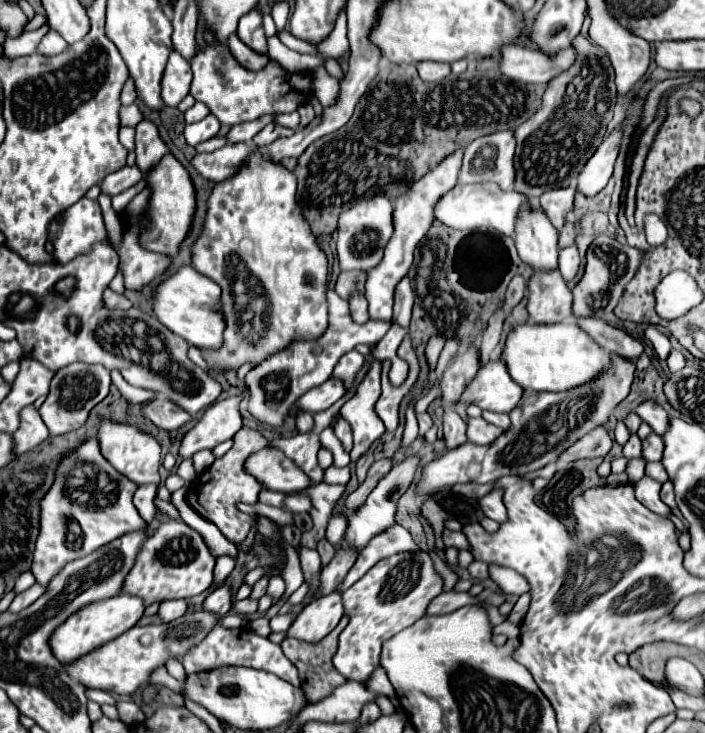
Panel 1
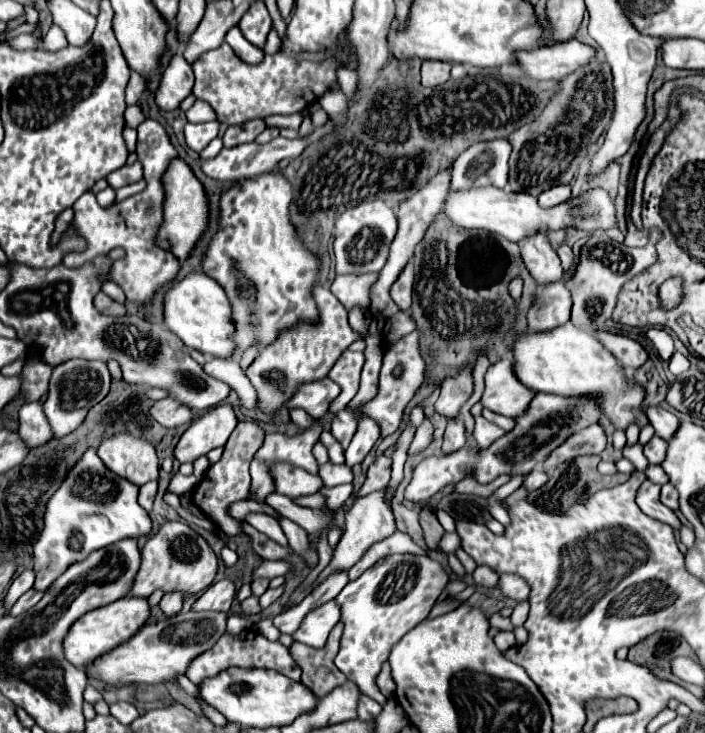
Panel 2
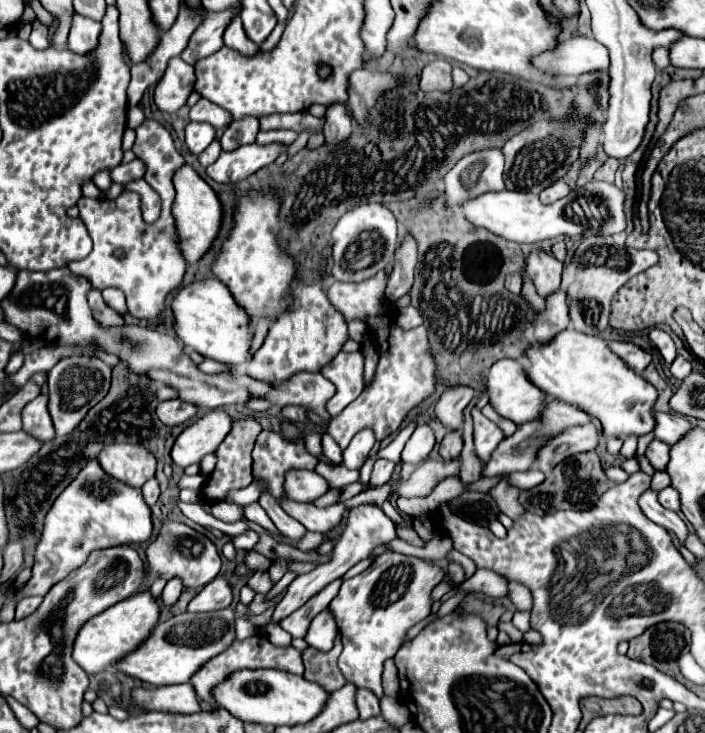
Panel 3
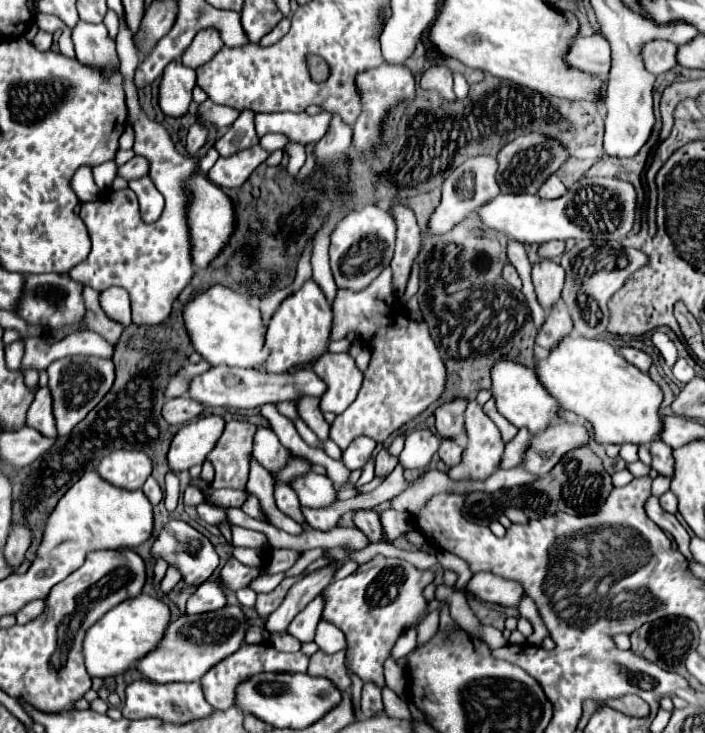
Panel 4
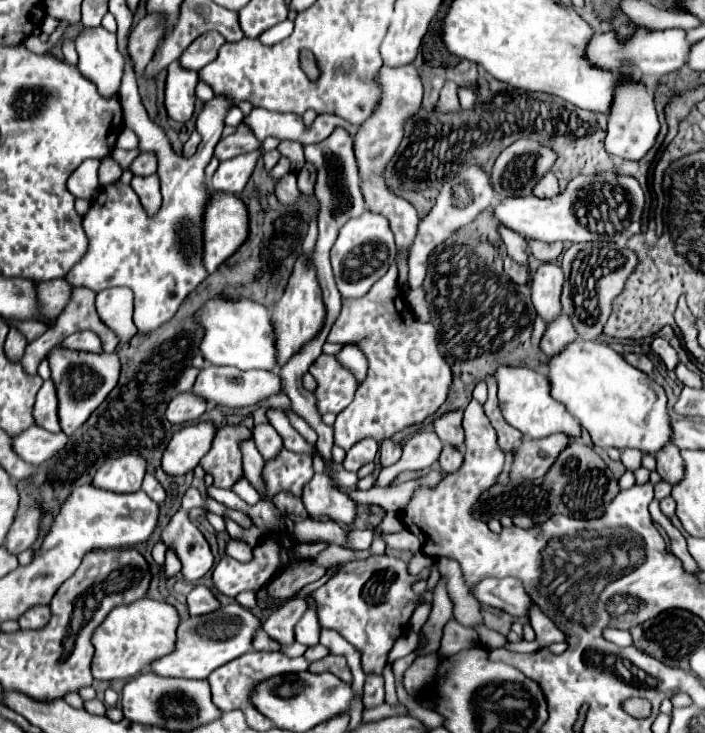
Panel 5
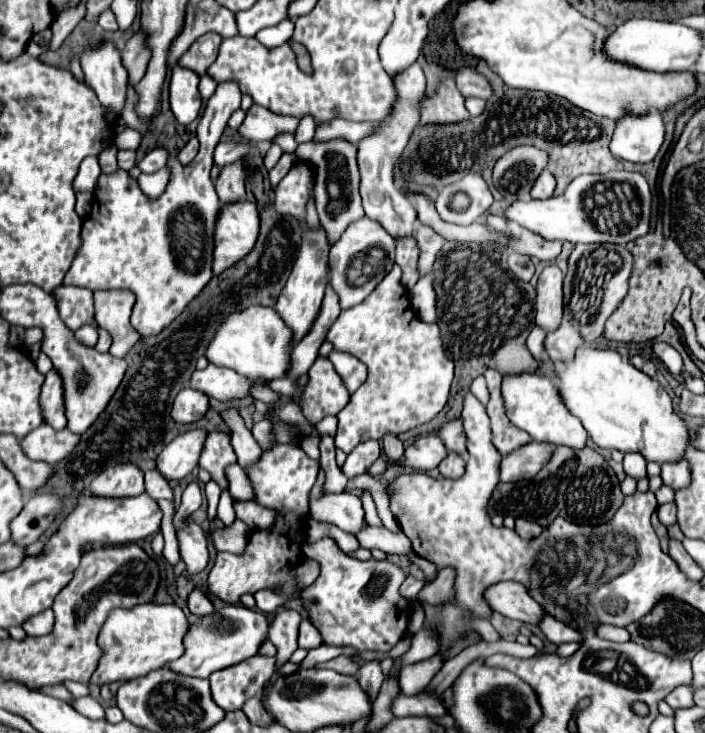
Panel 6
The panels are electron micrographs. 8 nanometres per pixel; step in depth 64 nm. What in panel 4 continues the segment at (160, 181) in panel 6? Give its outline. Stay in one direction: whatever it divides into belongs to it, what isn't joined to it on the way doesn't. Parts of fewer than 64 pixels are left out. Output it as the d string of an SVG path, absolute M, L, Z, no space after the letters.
M148 176L130 180L128 186L130 186L136 194L140 194L140 210L144 210L144 216L154 216L154 214L156 214L156 218L158 218L158 216L162 214L164 198L162 198L162 194L156 190L156 186L150 182Z

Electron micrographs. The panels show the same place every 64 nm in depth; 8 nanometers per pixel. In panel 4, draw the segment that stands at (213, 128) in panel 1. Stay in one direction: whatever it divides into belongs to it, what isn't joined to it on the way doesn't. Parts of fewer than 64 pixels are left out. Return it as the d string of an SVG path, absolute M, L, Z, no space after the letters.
M194 122L188 130L188 136L186 136L186 150L188 154L198 154L198 150L206 144L208 140L208 128L202 126L200 122Z

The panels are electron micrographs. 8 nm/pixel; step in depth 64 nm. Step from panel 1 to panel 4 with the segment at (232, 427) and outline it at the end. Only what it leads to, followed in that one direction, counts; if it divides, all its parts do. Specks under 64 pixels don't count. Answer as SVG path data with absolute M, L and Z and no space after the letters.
M202 416L192 424L186 424L178 430L168 452L168 464L172 472L188 470L196 464L202 464L208 452L216 446L218 438L224 432L224 418L220 416Z

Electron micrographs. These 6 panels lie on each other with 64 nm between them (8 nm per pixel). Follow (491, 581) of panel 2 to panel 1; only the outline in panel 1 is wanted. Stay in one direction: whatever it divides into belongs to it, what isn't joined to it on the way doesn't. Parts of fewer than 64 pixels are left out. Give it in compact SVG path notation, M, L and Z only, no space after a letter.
M474 560L470 566L468 566L468 572L474 580L484 580L488 578L488 564L486 562L480 562L480 560Z

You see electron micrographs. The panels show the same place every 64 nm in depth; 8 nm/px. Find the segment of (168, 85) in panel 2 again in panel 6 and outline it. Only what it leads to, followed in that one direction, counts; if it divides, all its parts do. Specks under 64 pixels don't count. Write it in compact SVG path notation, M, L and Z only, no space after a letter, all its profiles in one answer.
M172 66L170 72L170 110L178 124L190 124L198 118L202 98L198 94L200 76L182 66Z

